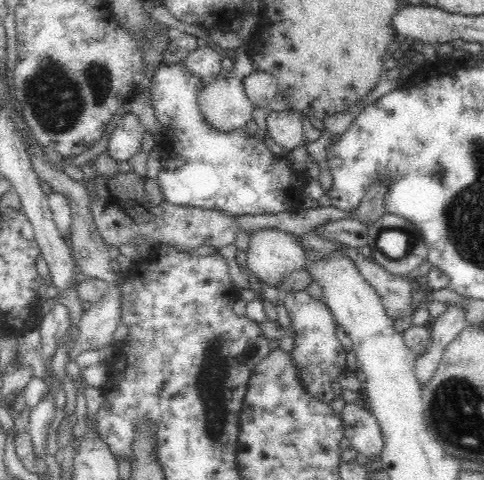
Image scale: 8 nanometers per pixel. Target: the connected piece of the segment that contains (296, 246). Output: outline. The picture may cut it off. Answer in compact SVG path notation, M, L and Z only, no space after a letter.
M275 228L253 231L249 244L248 269L268 287L280 289L284 278L306 267L304 249L290 232Z

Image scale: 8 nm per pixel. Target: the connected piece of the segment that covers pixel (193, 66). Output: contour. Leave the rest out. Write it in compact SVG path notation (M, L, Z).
M209 44L197 48L183 60L183 65L206 83L218 79L223 72L222 57Z

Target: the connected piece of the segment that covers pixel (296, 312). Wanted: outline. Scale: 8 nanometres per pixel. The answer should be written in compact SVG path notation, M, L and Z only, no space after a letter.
M307 289L301 291L288 291L282 293L284 305L292 318L292 336L294 337L294 349L292 360L301 374L301 381L306 390L324 403L333 400L334 392L330 382L336 380L343 370L347 370L347 352L336 334L336 320L330 308L323 300L316 300L310 296Z

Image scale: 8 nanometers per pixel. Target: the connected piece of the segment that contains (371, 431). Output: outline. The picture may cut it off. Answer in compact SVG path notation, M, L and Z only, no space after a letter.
M346 403L341 414L351 448L369 459L379 456L384 439L376 418L356 403Z

